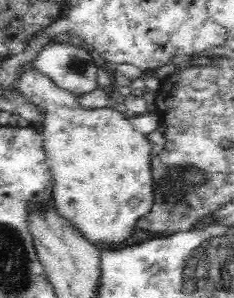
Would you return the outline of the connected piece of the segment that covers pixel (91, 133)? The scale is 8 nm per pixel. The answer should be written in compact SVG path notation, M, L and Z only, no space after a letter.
M37 69L20 73L16 89L28 101L43 109L43 148L46 165L54 181L53 207L64 220L72 224L74 232L84 237L91 245L110 245L125 241L138 221L152 210L154 205L154 178L152 178L152 144L146 135L135 130L128 116L109 107L86 110L76 104L77 97L60 89L47 75Z

